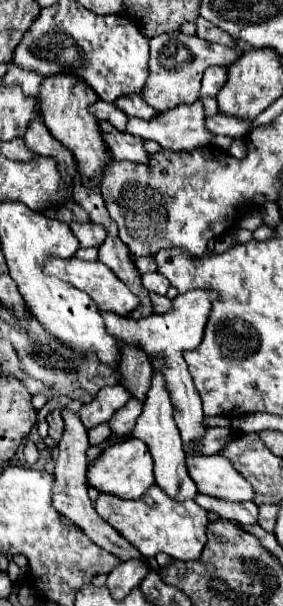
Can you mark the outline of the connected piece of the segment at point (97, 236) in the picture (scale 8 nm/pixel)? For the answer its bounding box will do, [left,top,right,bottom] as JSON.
[71,222,105,248]

